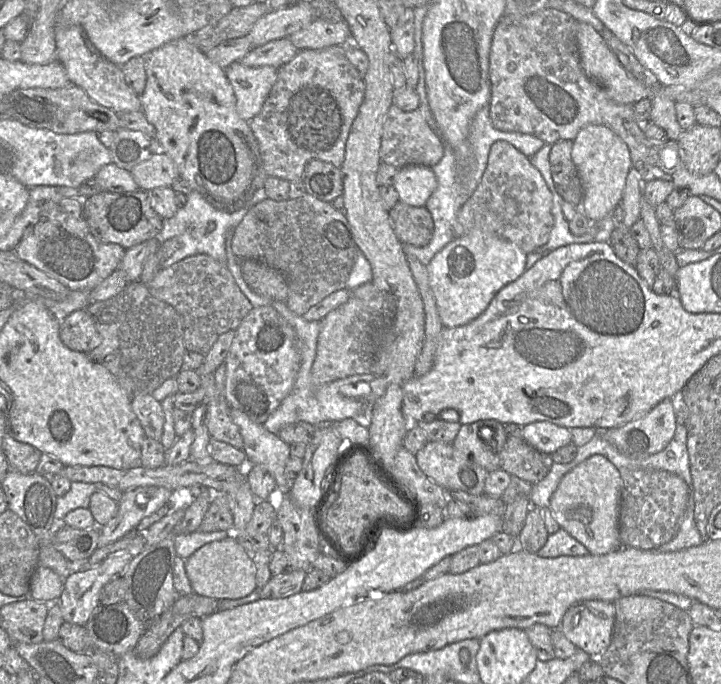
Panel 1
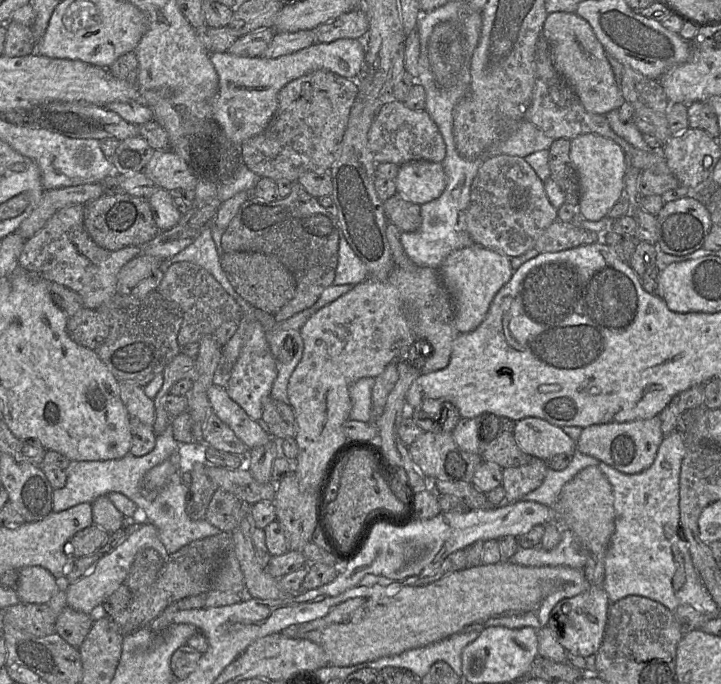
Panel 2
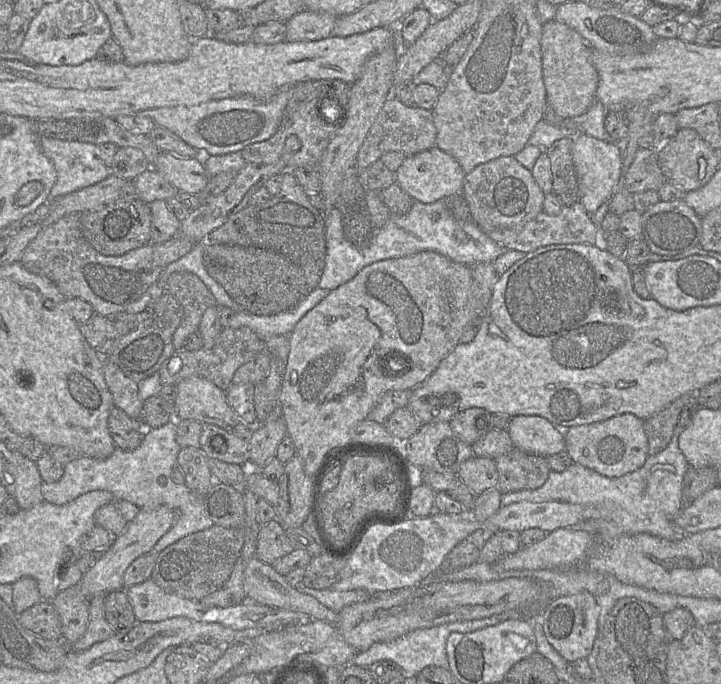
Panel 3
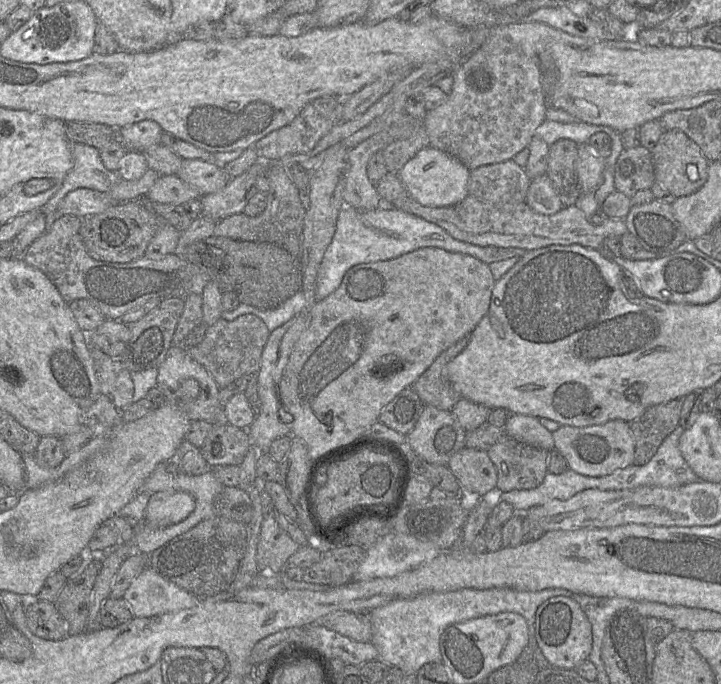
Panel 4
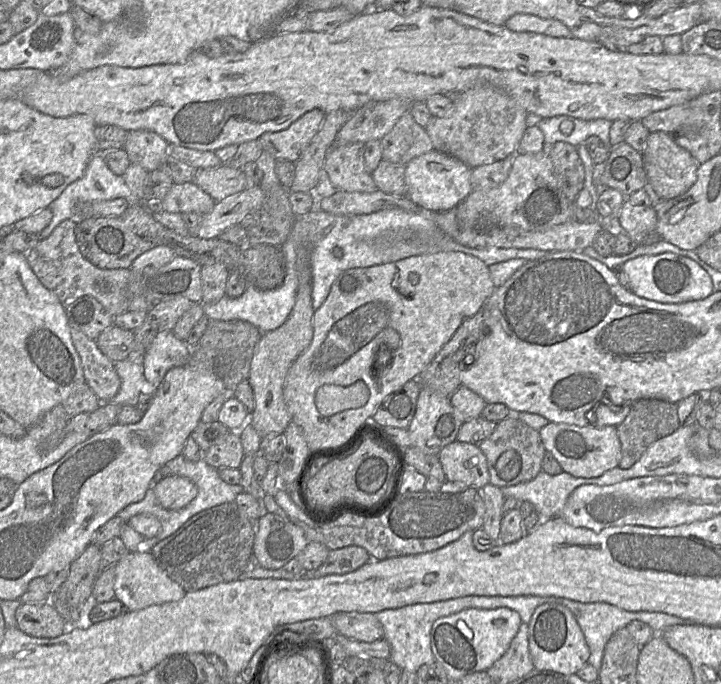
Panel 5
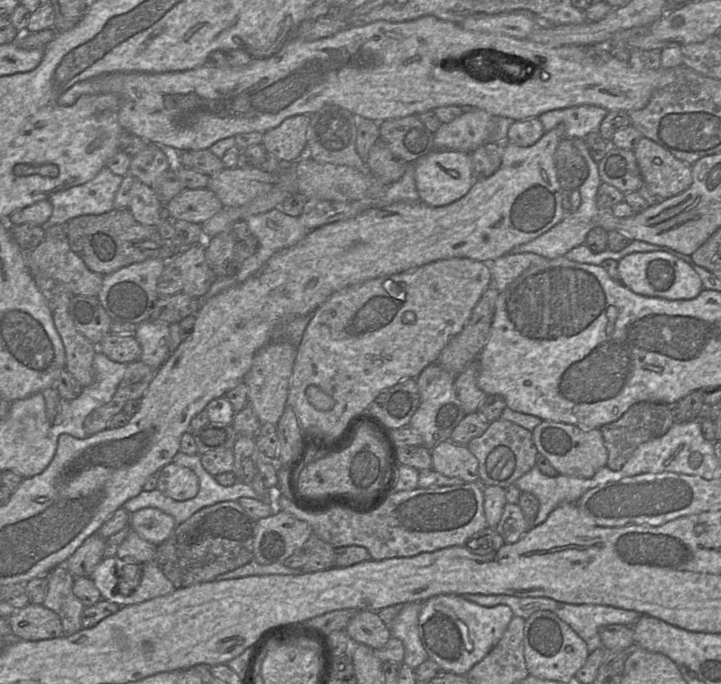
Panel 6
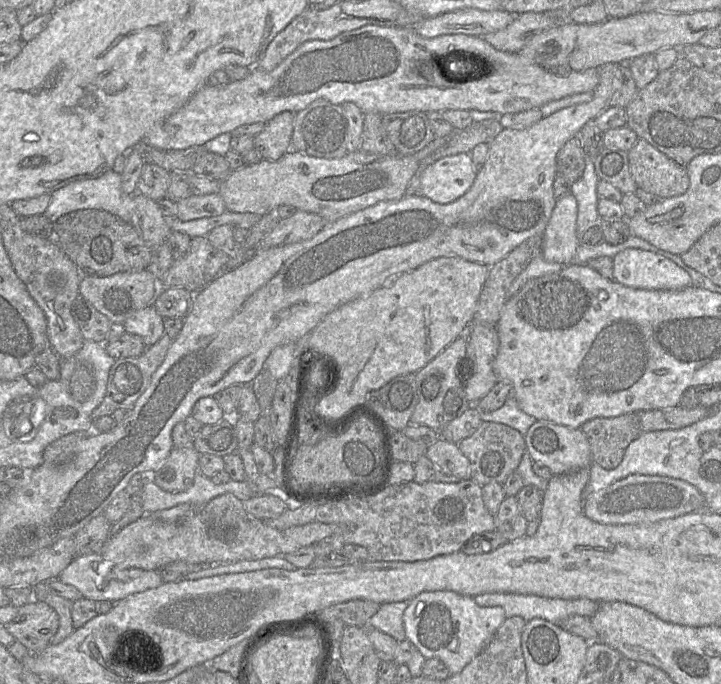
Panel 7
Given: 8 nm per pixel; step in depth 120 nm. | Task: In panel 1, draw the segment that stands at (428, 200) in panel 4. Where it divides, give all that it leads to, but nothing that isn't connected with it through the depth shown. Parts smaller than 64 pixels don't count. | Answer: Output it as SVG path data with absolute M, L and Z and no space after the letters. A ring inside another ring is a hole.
M410 165L399 169L393 185L398 192L399 201L414 207L425 207L437 184L431 167Z

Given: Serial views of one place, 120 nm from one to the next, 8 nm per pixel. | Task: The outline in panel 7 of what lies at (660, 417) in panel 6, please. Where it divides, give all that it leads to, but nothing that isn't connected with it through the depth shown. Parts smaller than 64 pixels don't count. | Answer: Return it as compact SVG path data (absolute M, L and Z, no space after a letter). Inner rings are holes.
M639 413L594 418L581 427L590 445L592 463L606 470L616 468L629 444L643 433Z

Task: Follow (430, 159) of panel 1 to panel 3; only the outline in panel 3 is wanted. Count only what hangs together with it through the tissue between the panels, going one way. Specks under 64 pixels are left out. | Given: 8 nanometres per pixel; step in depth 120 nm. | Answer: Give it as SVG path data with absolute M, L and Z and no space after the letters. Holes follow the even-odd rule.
M390 97L384 103L359 149L356 161L357 173L360 175L386 152L397 151L409 157L434 148L436 137L432 111L405 106L395 97Z

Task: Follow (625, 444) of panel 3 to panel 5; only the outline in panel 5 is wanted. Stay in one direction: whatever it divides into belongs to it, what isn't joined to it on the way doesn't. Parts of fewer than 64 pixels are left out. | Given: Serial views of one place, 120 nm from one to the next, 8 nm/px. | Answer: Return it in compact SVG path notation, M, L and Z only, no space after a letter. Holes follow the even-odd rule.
M549 422L540 429L539 435L546 451L553 455L564 472L574 477L595 478L619 466L621 444L615 426L590 428Z

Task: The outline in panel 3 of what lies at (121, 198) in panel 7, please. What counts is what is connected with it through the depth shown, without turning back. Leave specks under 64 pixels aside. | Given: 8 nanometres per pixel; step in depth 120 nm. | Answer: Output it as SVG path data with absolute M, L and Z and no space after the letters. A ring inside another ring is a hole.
M42 136L40 138L40 146L45 156L52 162L57 176L48 199L60 197L94 185L112 174L110 167L106 166L99 157L99 145Z

